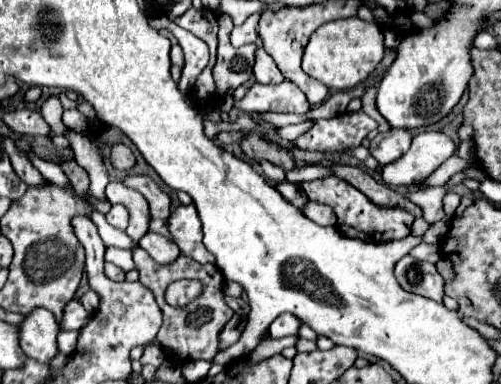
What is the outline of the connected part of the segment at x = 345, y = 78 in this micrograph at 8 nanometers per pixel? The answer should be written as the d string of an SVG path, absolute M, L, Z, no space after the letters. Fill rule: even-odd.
M359 17L337 19L321 25L309 39L303 55L303 71L333 91L349 91L361 85L383 59L383 31Z

